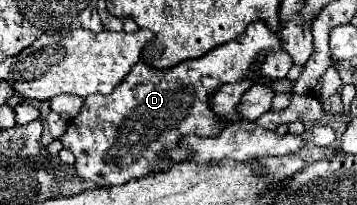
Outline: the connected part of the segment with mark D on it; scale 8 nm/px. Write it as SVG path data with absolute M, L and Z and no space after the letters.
M255 21L247 25L247 31L235 39L229 41L221 47L215 47L207 55L199 59L189 59L183 61L171 69L153 69L139 61L129 75L113 89L111 95L89 95L85 97L85 103L81 107L81 113L69 121L69 127L65 135L61 137L63 147L67 147L75 155L75 167L77 175L83 181L93 181L99 187L109 187L109 185L123 185L135 177L143 177L155 169L163 171L169 169L171 165L177 165L179 161L185 161L193 153L179 147L177 143L185 135L201 135L201 137L215 137L219 131L225 127L223 119L217 117L211 111L211 95L217 91L217 87L225 83L235 83L247 75L251 69L257 53L261 49L271 49L279 51L281 49L281 39L277 33L269 31L265 23Z

